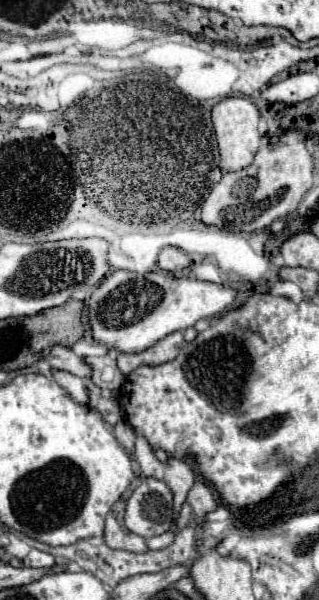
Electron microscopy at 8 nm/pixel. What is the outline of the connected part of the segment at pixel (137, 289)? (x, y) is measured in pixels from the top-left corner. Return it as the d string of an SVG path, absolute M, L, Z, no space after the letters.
M114 271L92 293L88 309L94 339L112 345L120 351L136 353L152 347L158 339L172 331L184 331L198 319L208 319L224 313L236 299L238 291L232 285L174 277L170 273L132 273Z

